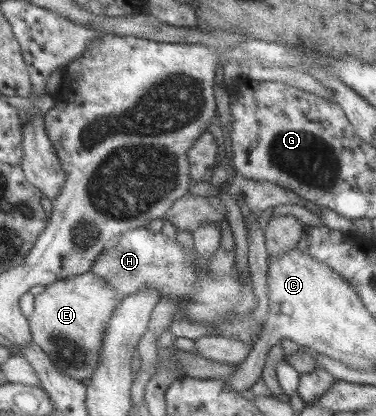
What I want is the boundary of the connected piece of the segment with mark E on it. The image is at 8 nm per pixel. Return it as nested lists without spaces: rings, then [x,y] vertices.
[[[93,270],[58,280],[34,296],[34,311],[29,317],[33,342],[47,352],[62,373],[79,381],[93,380],[110,319],[125,298]]]

